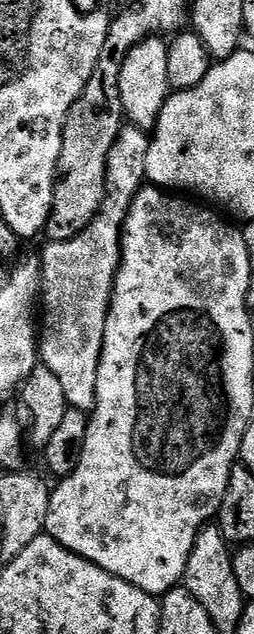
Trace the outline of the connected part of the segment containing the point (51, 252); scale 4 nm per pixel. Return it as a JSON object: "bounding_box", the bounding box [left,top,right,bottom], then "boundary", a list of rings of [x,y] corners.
{"bounding_box":[39,124,150,411],"boundary":[[[126,124],[119,131],[119,135],[115,139],[115,145],[111,147],[111,153],[107,155],[107,179],[105,180],[105,198],[99,207],[99,211],[95,215],[95,219],[86,229],[79,235],[75,235],[75,239],[67,239],[66,241],[49,241],[46,249],[39,253],[41,262],[41,291],[39,294],[40,312],[45,312],[45,318],[39,321],[39,361],[50,369],[51,374],[59,379],[60,386],[66,395],[66,403],[70,409],[80,409],[82,411],[92,410],[93,404],[97,402],[97,376],[99,375],[99,359],[103,351],[103,331],[107,327],[107,315],[109,314],[109,304],[113,298],[113,284],[117,278],[117,268],[121,265],[121,226],[125,224],[127,219],[127,211],[131,207],[131,203],[135,199],[135,195],[146,184],[145,168],[147,167],[147,151],[149,150],[150,134],[144,129],[133,124]]]}

